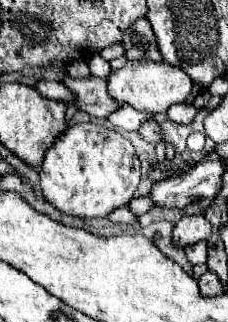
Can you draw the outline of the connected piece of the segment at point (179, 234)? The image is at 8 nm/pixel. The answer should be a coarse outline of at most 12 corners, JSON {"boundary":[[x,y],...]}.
{"boundary":[[204,215],[182,217],[174,231],[178,247],[208,239],[212,225]]}

